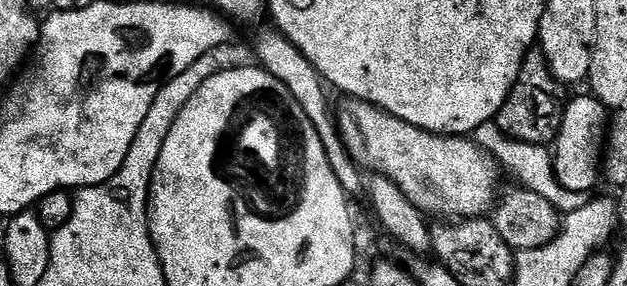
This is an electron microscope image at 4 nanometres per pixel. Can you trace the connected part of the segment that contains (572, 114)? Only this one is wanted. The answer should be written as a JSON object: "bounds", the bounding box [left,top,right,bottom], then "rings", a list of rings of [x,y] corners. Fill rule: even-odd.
{"bounds":[553,95,609,193],"rings":[[[594,95],[568,99],[563,109],[563,124],[553,141],[556,178],[567,190],[594,193],[595,183],[601,180],[601,165],[605,160],[605,133],[609,128],[609,109]]]}

